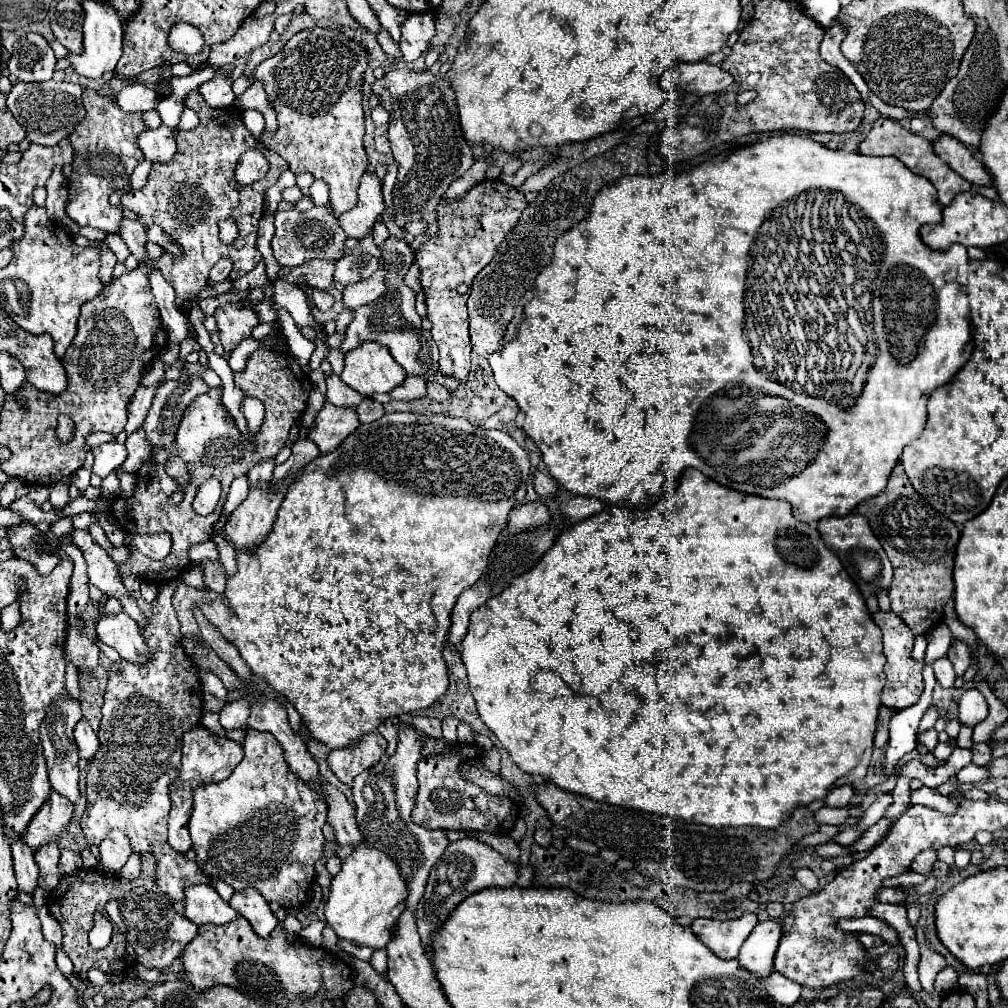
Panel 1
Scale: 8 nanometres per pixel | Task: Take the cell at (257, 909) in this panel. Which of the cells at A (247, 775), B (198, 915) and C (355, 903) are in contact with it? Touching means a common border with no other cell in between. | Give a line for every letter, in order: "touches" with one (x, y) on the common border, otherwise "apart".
A: touches (254, 889)
B: touches (233, 908)
C: apart

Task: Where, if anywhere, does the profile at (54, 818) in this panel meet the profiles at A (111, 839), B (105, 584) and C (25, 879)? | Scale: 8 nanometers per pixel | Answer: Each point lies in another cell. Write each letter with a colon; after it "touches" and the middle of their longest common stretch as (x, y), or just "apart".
A: apart
B: apart
C: touches (28, 845)

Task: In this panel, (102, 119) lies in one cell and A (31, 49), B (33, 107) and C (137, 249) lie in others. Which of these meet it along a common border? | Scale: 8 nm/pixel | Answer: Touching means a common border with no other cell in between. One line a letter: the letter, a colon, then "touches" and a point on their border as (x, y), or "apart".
A: apart
B: touches (84, 114)
C: touches (118, 224)

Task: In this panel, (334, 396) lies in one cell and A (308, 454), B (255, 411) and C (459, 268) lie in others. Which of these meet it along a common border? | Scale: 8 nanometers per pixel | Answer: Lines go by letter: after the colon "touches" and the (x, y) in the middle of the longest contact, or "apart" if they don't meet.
A: apart
B: apart
C: apart

